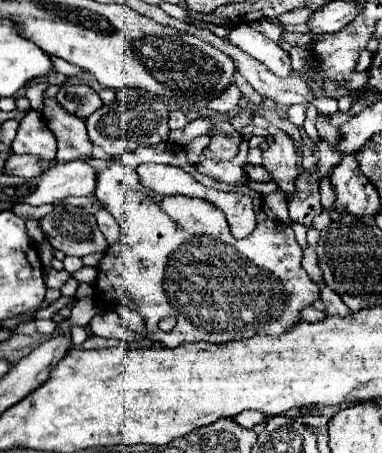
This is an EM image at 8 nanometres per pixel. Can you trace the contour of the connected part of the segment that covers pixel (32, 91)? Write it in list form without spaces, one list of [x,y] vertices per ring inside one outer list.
[[[31,82],[31,84],[27,86],[27,98],[29,98],[33,110],[41,112],[41,108],[43,108],[43,92],[45,92],[47,88],[49,88],[47,82]]]

